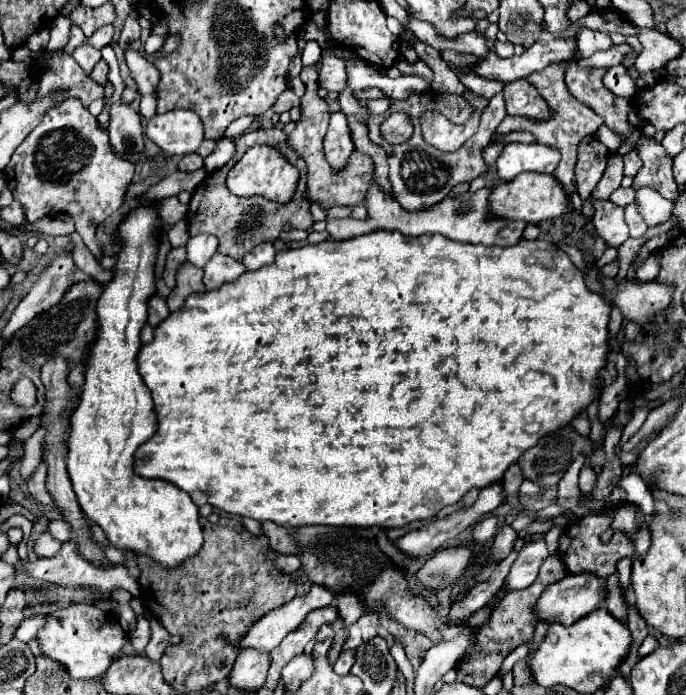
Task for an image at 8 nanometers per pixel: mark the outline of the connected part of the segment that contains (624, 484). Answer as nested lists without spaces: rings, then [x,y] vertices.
[[[628,473],[628,475],[620,477],[618,487],[626,493],[626,501],[636,503],[646,513],[646,517],[650,517],[654,513],[654,497],[638,473]]]

